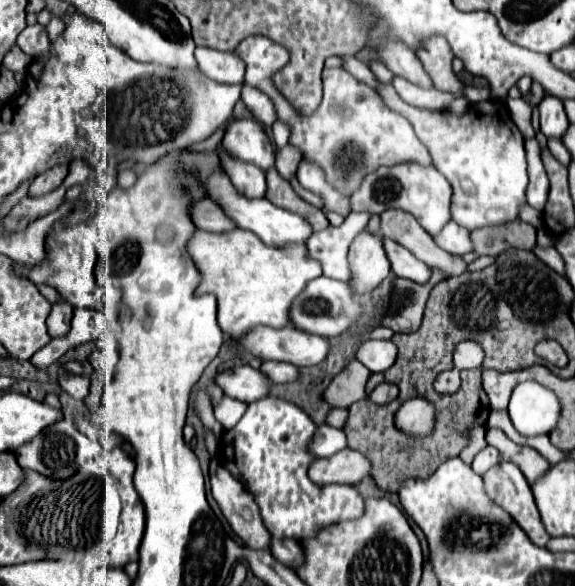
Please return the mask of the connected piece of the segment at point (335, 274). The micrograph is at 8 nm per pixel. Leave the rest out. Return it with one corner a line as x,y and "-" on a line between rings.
351,212
341,226
329,226
321,232
311,234
305,242
311,260
317,260
323,268
323,276
349,282
347,250
352,240
367,226
371,214

